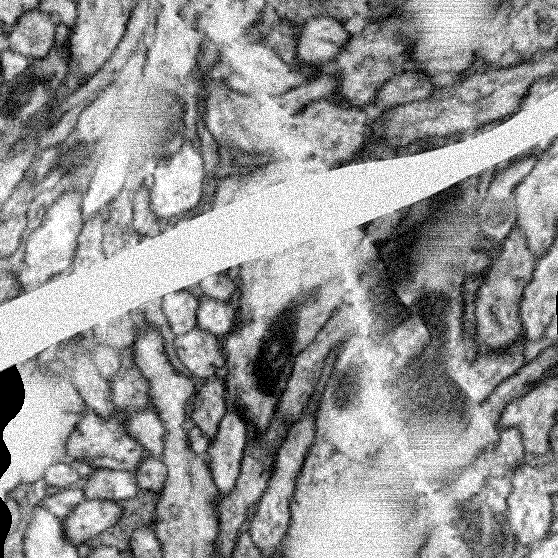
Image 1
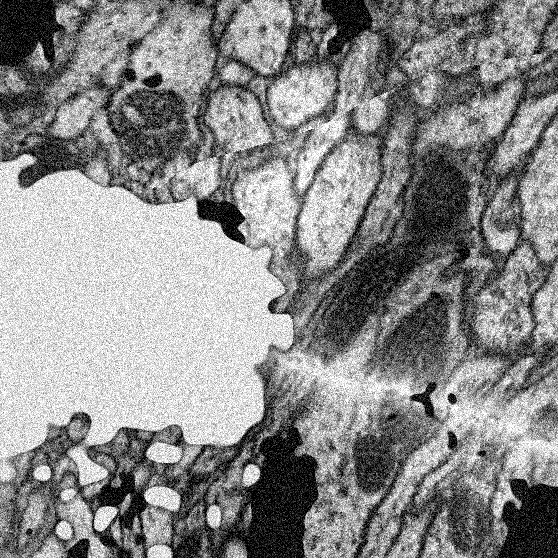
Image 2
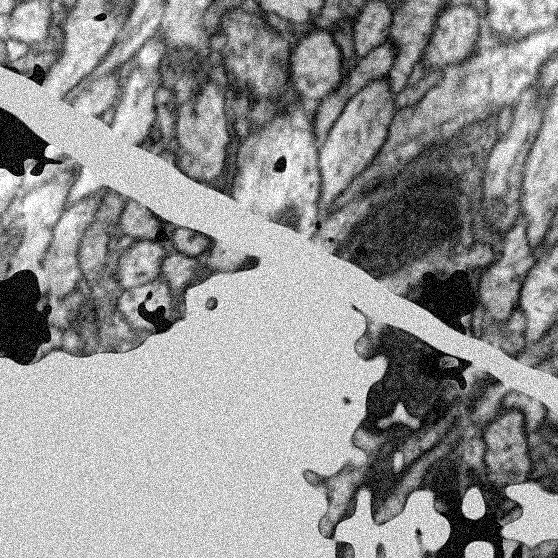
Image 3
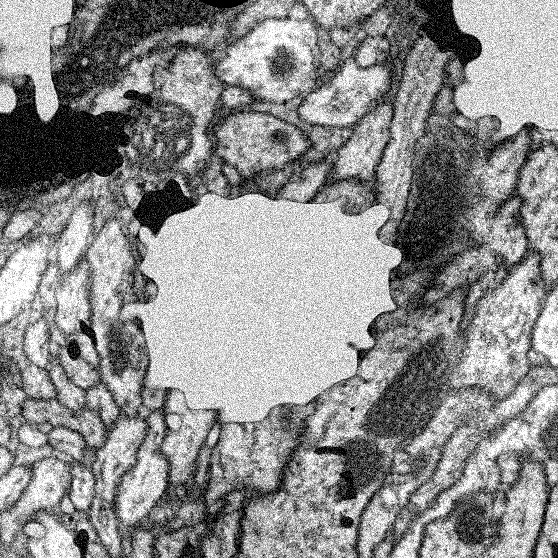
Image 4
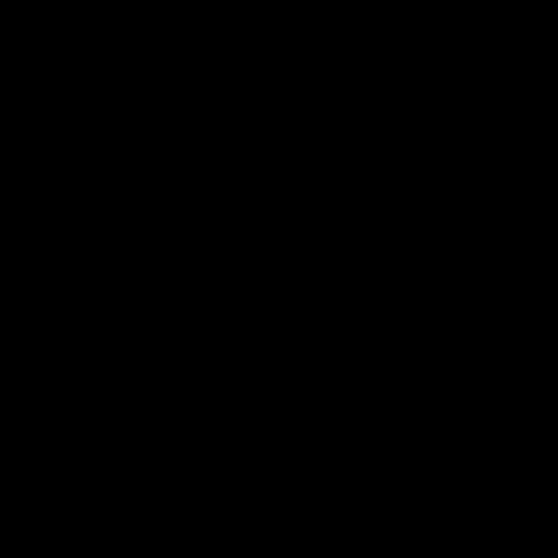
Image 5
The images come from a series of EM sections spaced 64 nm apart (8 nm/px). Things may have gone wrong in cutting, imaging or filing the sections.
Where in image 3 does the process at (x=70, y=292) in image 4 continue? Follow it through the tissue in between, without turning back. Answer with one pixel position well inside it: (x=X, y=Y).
(x=60, y=275)

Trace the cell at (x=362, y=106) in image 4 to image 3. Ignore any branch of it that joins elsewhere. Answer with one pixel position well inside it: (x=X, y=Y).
(x=316, y=68)

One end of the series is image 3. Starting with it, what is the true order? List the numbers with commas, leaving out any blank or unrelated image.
3, 1, 2, 4

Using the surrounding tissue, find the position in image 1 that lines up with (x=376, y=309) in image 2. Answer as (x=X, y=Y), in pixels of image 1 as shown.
(x=397, y=334)

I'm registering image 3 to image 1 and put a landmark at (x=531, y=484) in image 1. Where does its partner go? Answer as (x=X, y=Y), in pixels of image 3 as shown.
(x=507, y=447)

